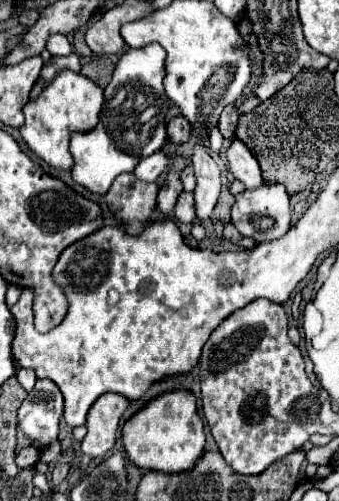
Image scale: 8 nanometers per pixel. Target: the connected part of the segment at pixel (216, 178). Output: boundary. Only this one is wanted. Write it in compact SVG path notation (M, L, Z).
M195 145L193 169L197 179L197 189L193 191L197 219L205 221L211 217L211 211L221 193L221 171L211 157L203 157L203 145Z

